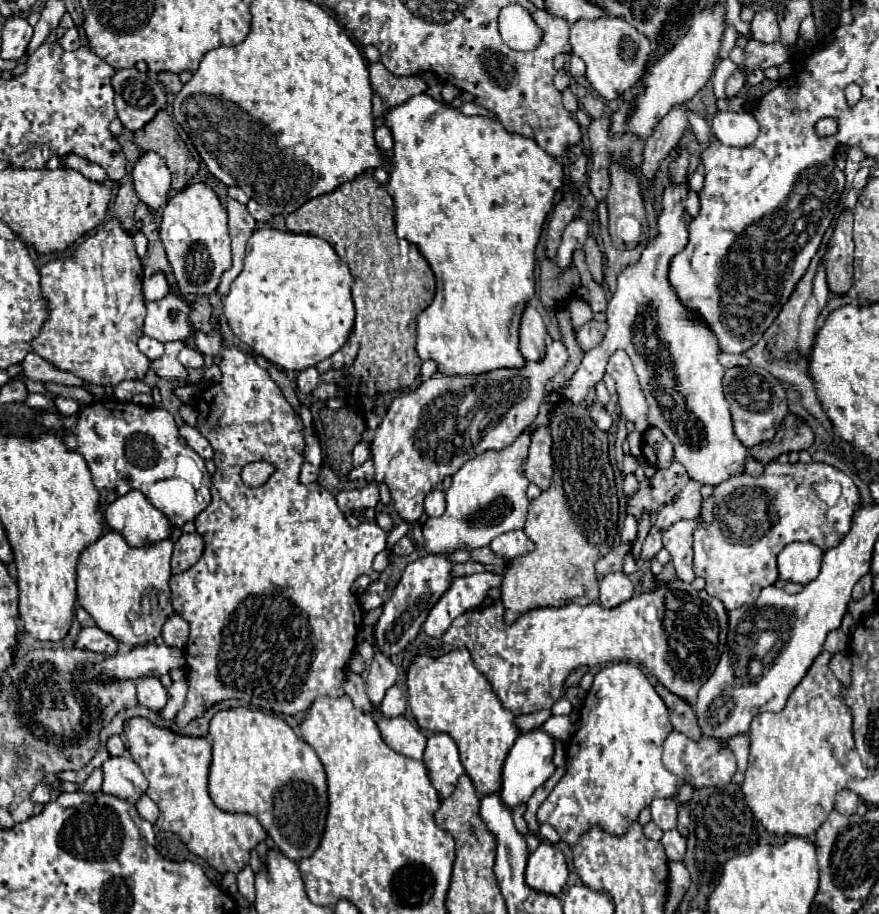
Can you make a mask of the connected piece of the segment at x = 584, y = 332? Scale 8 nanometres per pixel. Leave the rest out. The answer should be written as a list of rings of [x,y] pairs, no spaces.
[[[592,320],[585,324],[579,331],[577,331],[577,343],[583,352],[587,351],[587,347],[595,347],[599,344],[599,341],[603,339],[605,331],[607,331],[608,325],[604,321]]]

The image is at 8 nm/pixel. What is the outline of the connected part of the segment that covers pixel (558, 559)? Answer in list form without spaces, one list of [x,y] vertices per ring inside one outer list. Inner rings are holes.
[[[593,391],[589,393],[589,399],[585,399],[581,405],[573,407],[571,403],[561,403],[561,407],[557,407],[557,411],[553,413],[553,419],[551,419],[551,425],[549,425],[549,431],[553,435],[553,459],[555,459],[555,477],[553,477],[553,483],[547,491],[543,491],[537,499],[531,501],[529,505],[529,515],[527,515],[527,523],[525,523],[525,533],[529,535],[529,539],[533,539],[533,543],[537,543],[537,549],[529,555],[523,555],[523,557],[517,557],[515,561],[511,561],[511,565],[505,569],[505,575],[503,575],[503,585],[501,585],[501,601],[503,601],[503,607],[505,607],[505,623],[515,623],[519,615],[531,611],[531,609],[539,609],[539,607],[563,607],[571,601],[575,603],[581,603],[581,605],[589,605],[593,601],[599,599],[599,579],[595,575],[595,563],[605,557],[611,547],[613,547],[613,537],[617,533],[617,491],[615,491],[615,479],[613,479],[613,469],[609,465],[609,459],[607,459],[607,433],[605,431],[599,431],[595,427],[595,423],[591,421],[589,413],[587,413],[587,405],[591,405],[595,401],[595,395]]]

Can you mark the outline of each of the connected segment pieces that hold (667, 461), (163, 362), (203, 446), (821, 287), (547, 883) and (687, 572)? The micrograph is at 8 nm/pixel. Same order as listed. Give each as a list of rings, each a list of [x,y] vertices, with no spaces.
[[[649,427],[643,433],[641,451],[647,463],[655,469],[667,469],[673,463],[673,445],[657,427]]]
[[[169,341],[165,343],[165,355],[157,361],[151,363],[151,367],[155,369],[155,373],[163,379],[173,379],[183,383],[187,379],[187,371],[185,367],[181,367],[181,363],[177,363],[177,355],[179,351],[185,347],[183,341]]]
[[[183,423],[183,425],[179,427],[179,435],[181,435],[181,437],[187,441],[187,445],[189,445],[193,451],[197,451],[203,459],[213,459],[213,449],[211,449],[209,441],[207,441],[195,427]]]
[[[819,263],[819,269],[817,269],[817,275],[813,279],[813,295],[819,303],[819,309],[823,309],[825,301],[827,301],[827,295],[829,295],[829,287],[827,287],[827,281],[825,281],[825,269],[823,269],[823,263]]]
[[[543,841],[535,853],[529,855],[525,883],[541,893],[559,895],[567,883],[567,863],[563,853],[551,843]]]
[[[677,521],[663,533],[663,545],[671,553],[673,565],[679,569],[679,579],[691,583],[695,579],[693,573],[693,531],[697,521]]]

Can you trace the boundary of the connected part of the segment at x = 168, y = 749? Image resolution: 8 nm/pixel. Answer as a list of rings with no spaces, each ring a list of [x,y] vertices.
[[[145,717],[129,719],[123,727],[123,739],[125,739],[125,745],[127,745],[133,761],[139,765],[145,779],[149,781],[147,795],[159,807],[159,819],[155,825],[163,831],[173,831],[175,835],[179,835],[181,841],[189,847],[189,851],[203,857],[219,873],[225,873],[225,871],[239,873],[249,863],[251,849],[255,849],[259,841],[265,841],[267,833],[253,815],[227,813],[227,811],[215,807],[215,803],[211,801],[211,797],[207,793],[207,775],[209,775],[209,765],[211,765],[211,739],[179,735],[179,733],[173,733],[169,727],[153,725]]]

